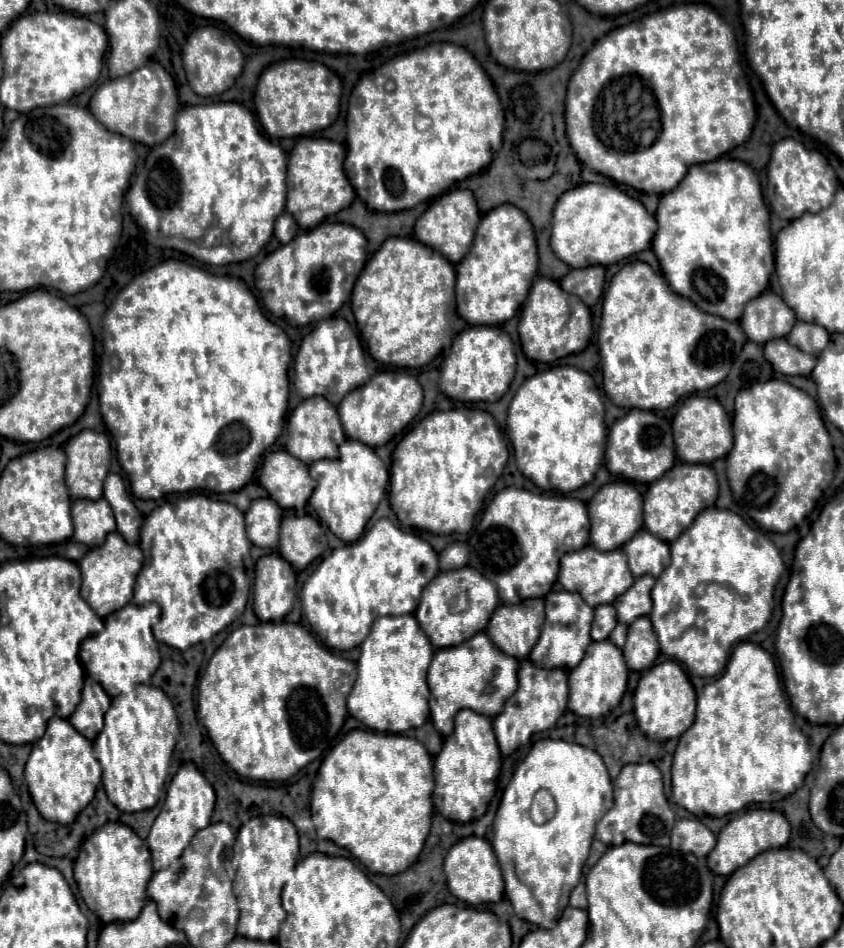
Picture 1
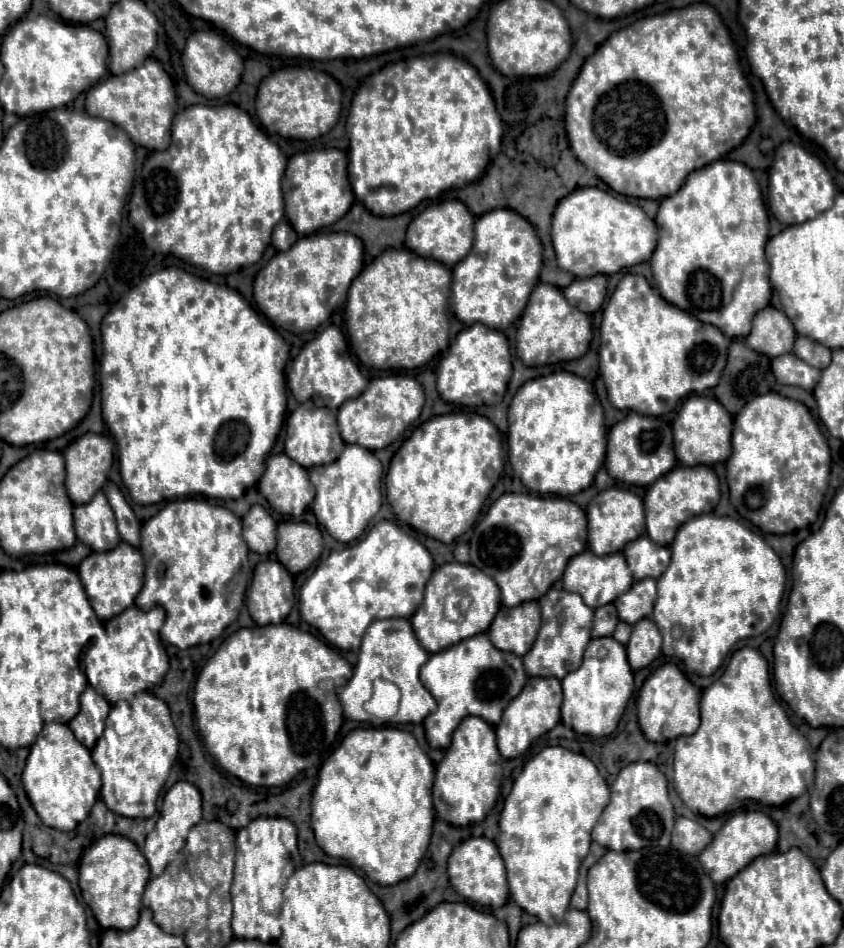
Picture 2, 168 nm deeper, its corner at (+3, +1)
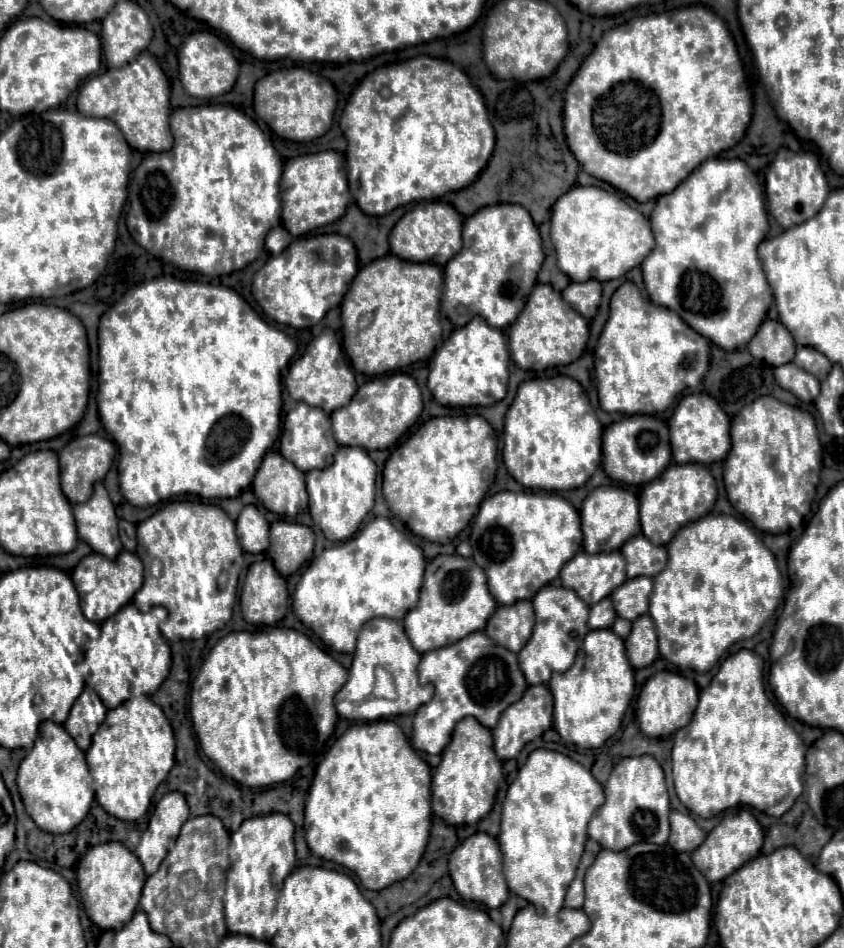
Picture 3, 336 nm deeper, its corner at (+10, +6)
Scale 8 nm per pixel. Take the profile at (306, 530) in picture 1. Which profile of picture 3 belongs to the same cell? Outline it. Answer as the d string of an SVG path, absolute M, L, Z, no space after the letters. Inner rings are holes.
M291 522L271 524L271 546L267 550L269 558L277 566L277 572L287 578L299 570L313 554L315 536L311 528Z

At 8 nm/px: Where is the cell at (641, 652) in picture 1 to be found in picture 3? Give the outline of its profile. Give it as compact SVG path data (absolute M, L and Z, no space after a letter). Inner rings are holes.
M643 614L633 622L633 630L629 638L625 640L627 648L627 658L635 670L645 668L655 662L657 658L657 634L655 634L655 624L649 614Z

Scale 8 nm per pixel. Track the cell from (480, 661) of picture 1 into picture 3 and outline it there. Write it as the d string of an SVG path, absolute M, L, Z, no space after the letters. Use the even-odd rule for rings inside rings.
M473 632L451 646L431 650L421 656L421 682L431 682L435 694L431 702L421 706L413 718L411 742L417 750L427 754L441 754L453 736L455 724L473 716L481 726L493 728L501 712L517 702L527 690L527 680L517 664L517 654L497 646L483 632Z

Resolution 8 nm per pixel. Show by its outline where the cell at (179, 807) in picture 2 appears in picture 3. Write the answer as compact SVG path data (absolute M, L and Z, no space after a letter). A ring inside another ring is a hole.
M179 792L165 794L149 820L149 828L143 832L141 842L135 850L145 872L151 876L157 872L161 860L179 836L181 826L189 820L189 806L185 796Z

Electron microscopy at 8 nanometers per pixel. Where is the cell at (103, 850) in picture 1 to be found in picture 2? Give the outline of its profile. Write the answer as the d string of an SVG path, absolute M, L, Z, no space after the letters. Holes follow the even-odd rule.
M104 835L96 839L80 857L78 875L84 903L104 929L130 929L136 925L142 909L142 893L150 879L150 867L134 841L122 835Z

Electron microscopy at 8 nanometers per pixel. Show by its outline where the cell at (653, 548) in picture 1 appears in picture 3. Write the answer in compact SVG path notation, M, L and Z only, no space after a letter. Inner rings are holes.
M643 534L625 542L623 548L621 548L621 554L627 560L627 578L655 576L667 564L665 546L651 544Z

